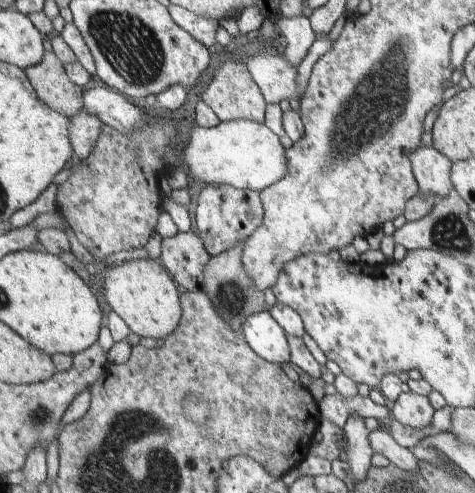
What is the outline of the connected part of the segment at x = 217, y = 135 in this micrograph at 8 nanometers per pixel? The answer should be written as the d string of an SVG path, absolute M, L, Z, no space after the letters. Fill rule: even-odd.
M249 119L220 122L214 127L197 125L180 148L194 183L199 186L231 185L261 192L288 173L287 150L279 136L263 123Z

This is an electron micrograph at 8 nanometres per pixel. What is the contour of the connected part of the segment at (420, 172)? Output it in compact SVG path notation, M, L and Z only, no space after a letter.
M418 147L409 156L419 195L445 198L452 189L449 178L451 162L431 147Z

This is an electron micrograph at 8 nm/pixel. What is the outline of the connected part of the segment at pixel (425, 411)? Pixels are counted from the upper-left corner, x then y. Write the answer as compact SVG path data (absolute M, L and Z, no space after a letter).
M401 391L393 401L390 414L405 427L422 429L430 424L433 411L432 403L425 395Z

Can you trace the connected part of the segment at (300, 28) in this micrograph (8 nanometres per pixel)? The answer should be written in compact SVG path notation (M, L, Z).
M297 16L293 18L282 17L277 21L279 32L286 37L286 58L294 67L299 66L309 48L315 44L315 33L310 18Z

